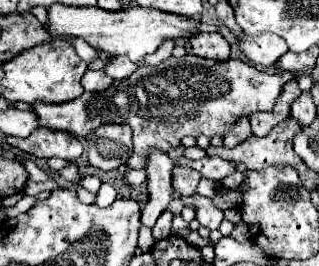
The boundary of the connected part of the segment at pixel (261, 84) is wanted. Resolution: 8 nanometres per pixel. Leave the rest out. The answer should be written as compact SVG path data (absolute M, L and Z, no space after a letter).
M195 55L167 59L157 67L139 67L131 77L115 81L107 91L83 93L71 103L49 107L33 103L41 127L67 131L77 137L93 133L103 123L127 123L133 129L131 169L145 169L151 151L177 149L185 135L225 135L241 117L255 111L271 111L285 83L297 79L295 73L265 73L245 61L209 61Z

